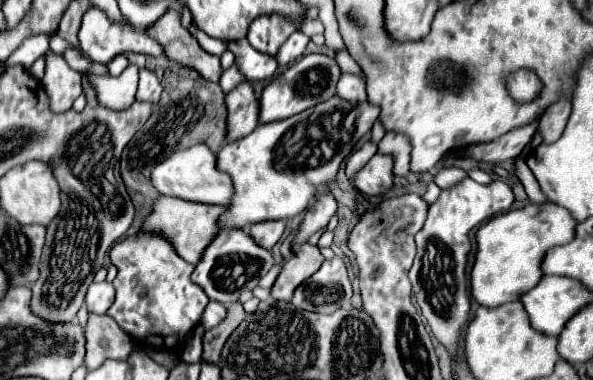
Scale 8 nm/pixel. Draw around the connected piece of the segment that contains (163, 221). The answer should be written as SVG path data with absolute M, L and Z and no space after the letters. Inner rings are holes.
M161 197L155 201L153 213L147 217L143 229L145 231L159 231L165 237L169 237L171 243L175 245L175 251L185 261L195 265L203 257L207 243L211 243L211 239L223 229L219 225L219 219L225 211L227 211L227 205L217 207L217 205L205 205L205 203L187 203L185 199L175 199L175 197Z

